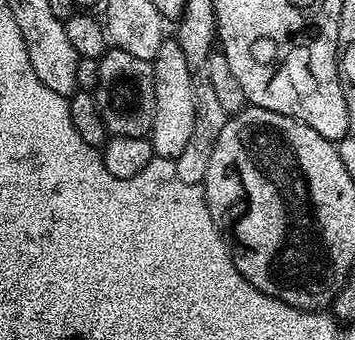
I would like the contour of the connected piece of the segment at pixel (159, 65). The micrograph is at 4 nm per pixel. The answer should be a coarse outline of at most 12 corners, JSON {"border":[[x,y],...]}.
{"border":[[167,37],[153,62],[153,155],[175,161],[196,119],[195,81]]}

